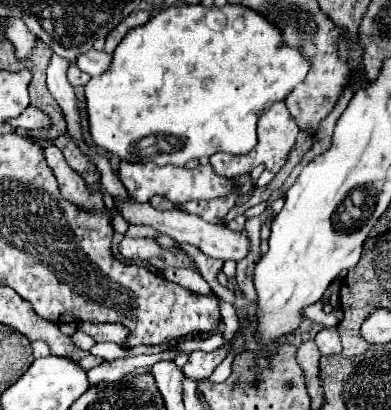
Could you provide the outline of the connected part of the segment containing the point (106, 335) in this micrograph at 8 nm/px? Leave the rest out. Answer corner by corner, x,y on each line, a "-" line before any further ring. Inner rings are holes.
77,323
77,329
85,331
87,335
91,335
97,343
101,341
111,341
111,343
117,343
121,349
129,349
125,347
125,341
129,339
131,331
119,323

